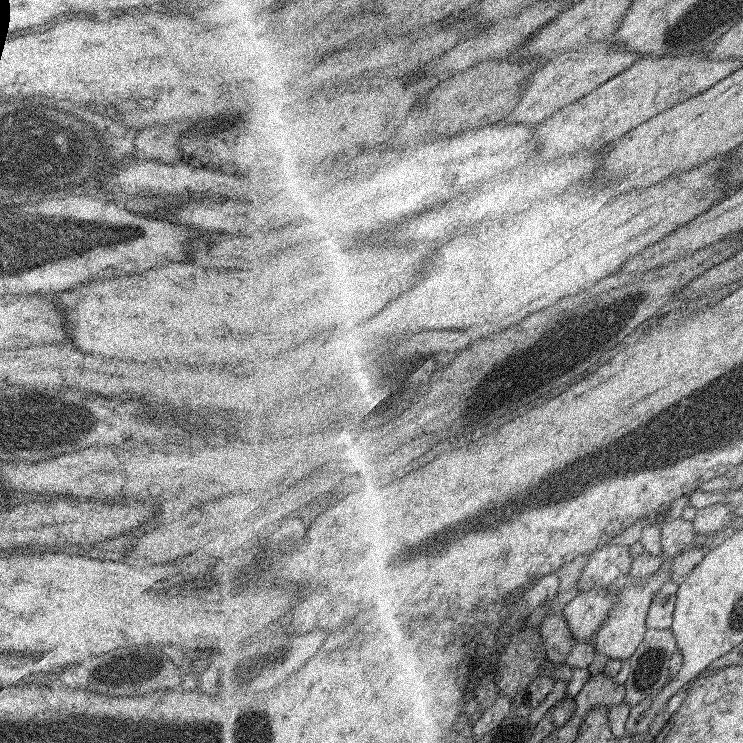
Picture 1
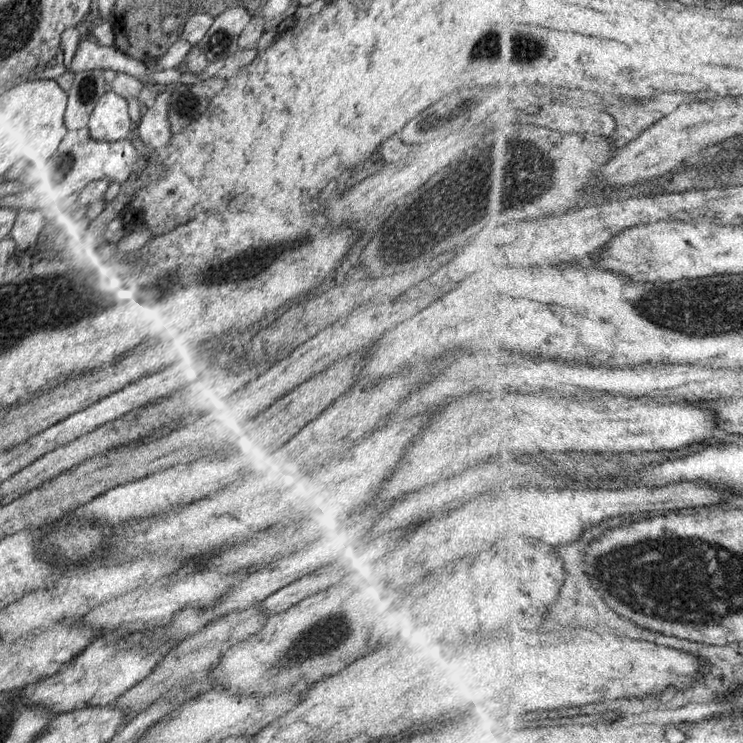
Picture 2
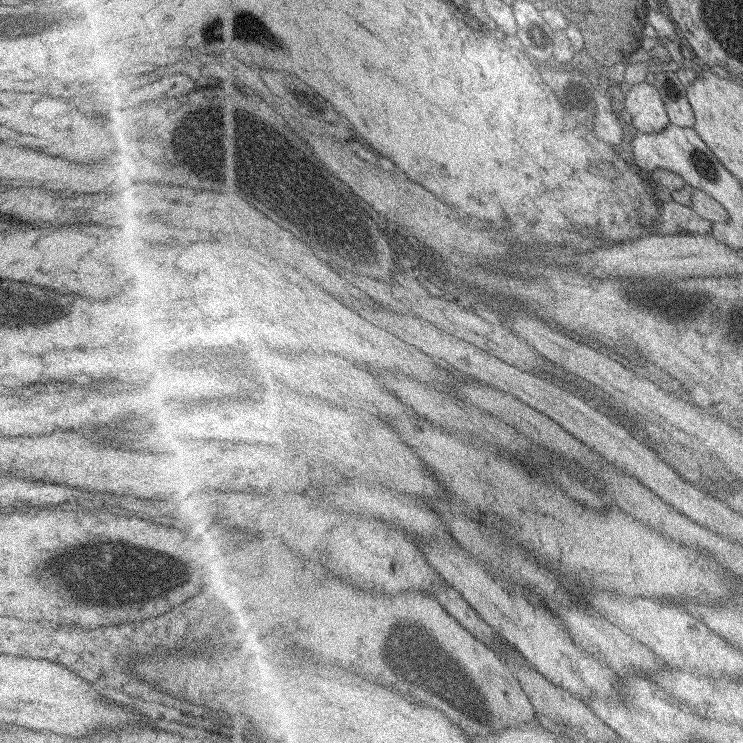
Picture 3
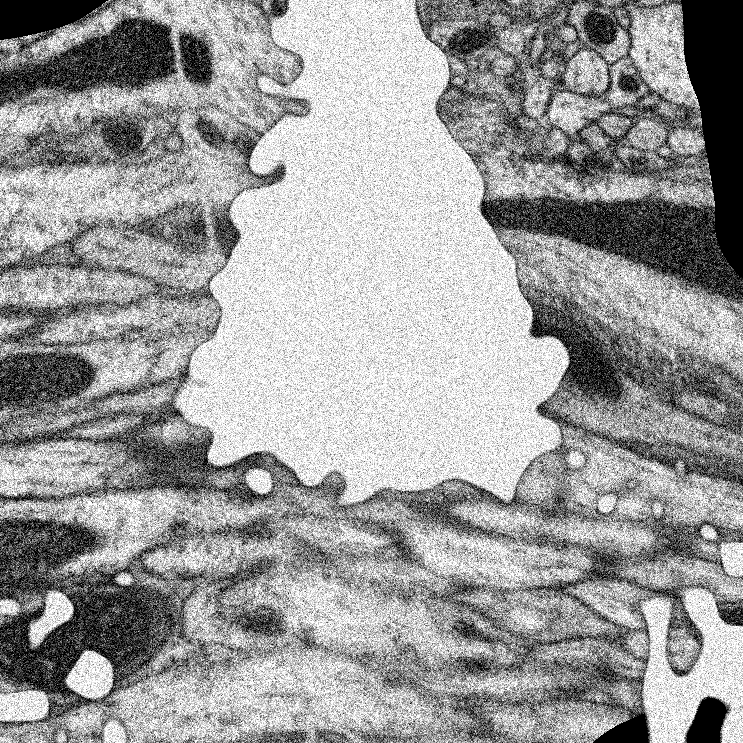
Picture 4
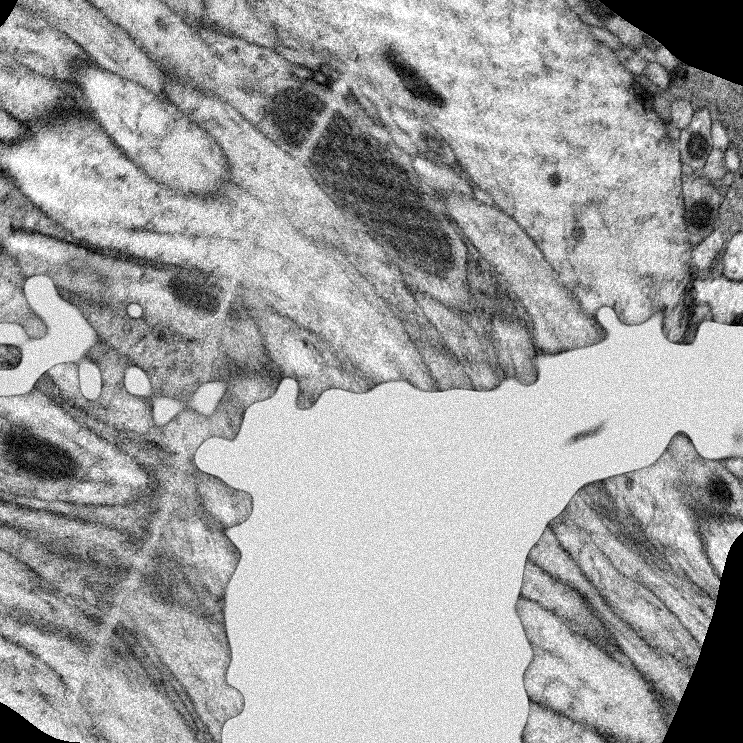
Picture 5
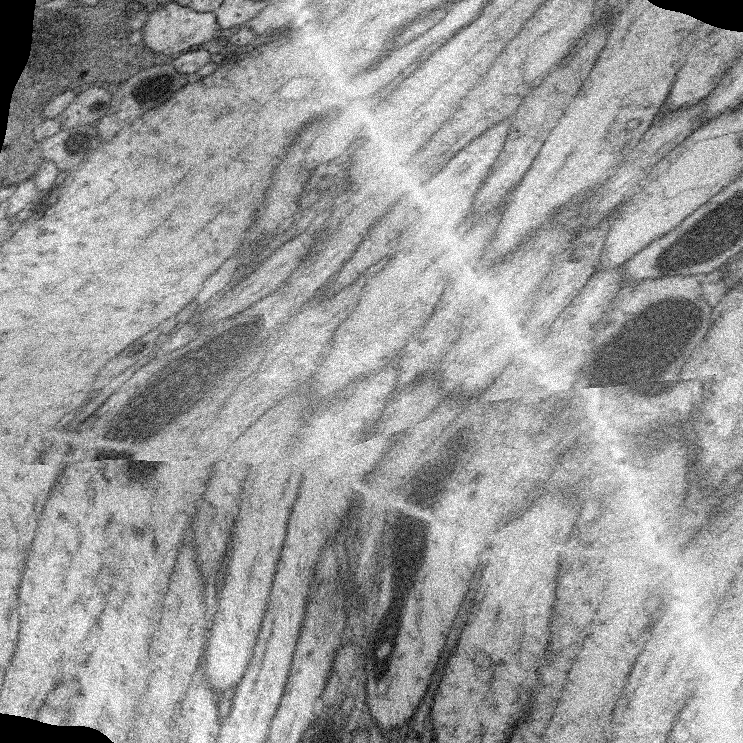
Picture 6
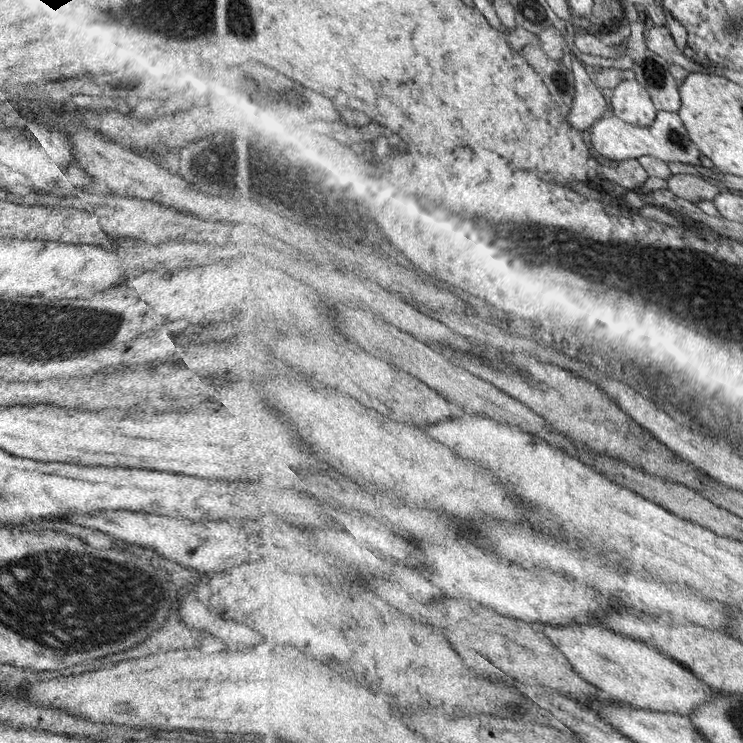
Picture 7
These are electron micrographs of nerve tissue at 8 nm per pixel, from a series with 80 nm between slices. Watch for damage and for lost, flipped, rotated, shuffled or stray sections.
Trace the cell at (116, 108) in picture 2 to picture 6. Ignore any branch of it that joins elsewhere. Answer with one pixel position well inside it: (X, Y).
(172, 28)

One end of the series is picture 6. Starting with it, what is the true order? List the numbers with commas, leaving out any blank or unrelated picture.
6, 5, 3, 2, 7, 4, 1

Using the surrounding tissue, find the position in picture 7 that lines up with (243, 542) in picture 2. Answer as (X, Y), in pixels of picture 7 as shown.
(487, 532)

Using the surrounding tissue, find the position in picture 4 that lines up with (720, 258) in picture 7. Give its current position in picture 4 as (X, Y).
(682, 199)

